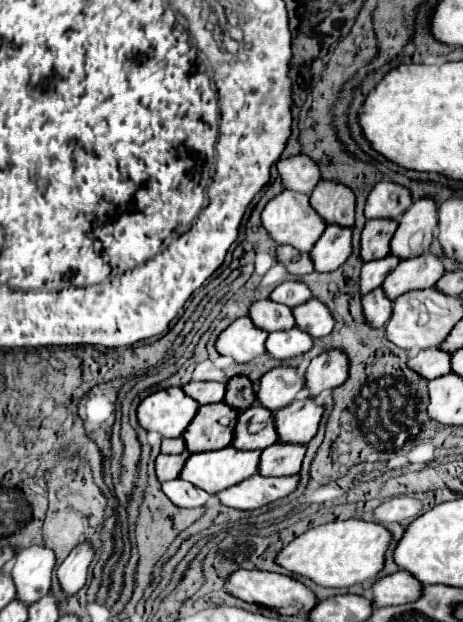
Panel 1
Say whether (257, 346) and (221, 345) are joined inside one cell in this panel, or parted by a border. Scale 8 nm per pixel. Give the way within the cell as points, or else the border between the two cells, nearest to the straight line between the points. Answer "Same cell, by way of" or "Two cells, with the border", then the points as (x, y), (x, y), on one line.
Same cell, by way of (242, 334)

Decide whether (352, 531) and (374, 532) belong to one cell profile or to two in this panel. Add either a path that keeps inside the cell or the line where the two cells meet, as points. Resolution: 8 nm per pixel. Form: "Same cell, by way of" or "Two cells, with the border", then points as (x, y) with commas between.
Same cell, by way of (363, 532)

